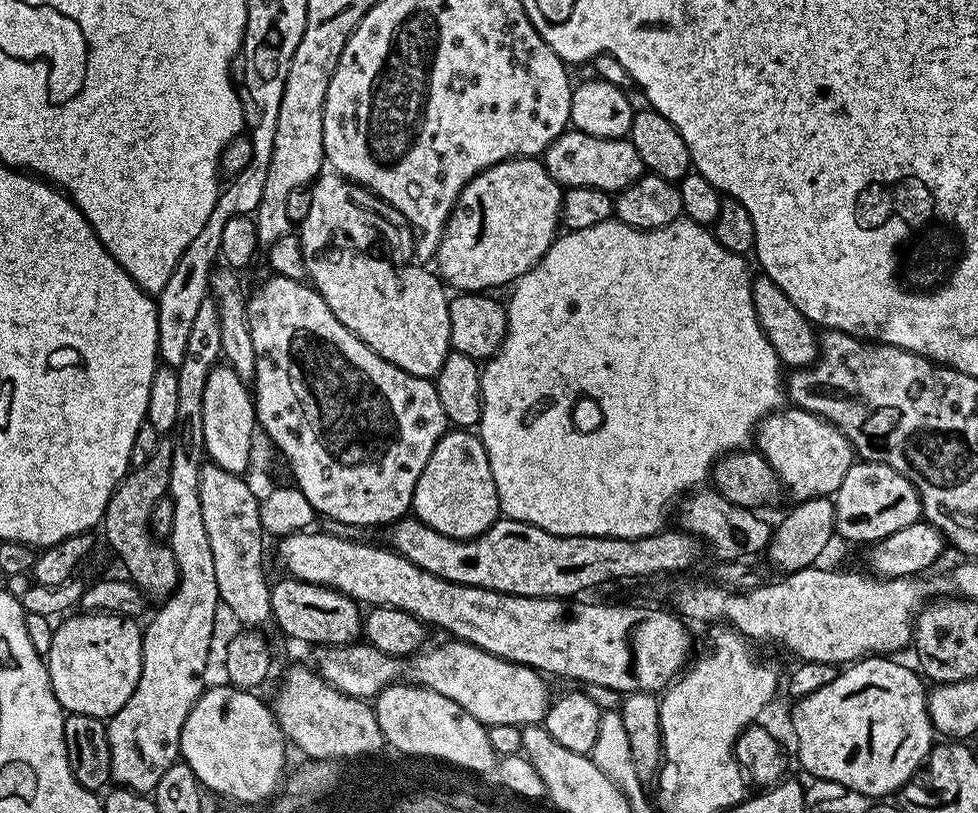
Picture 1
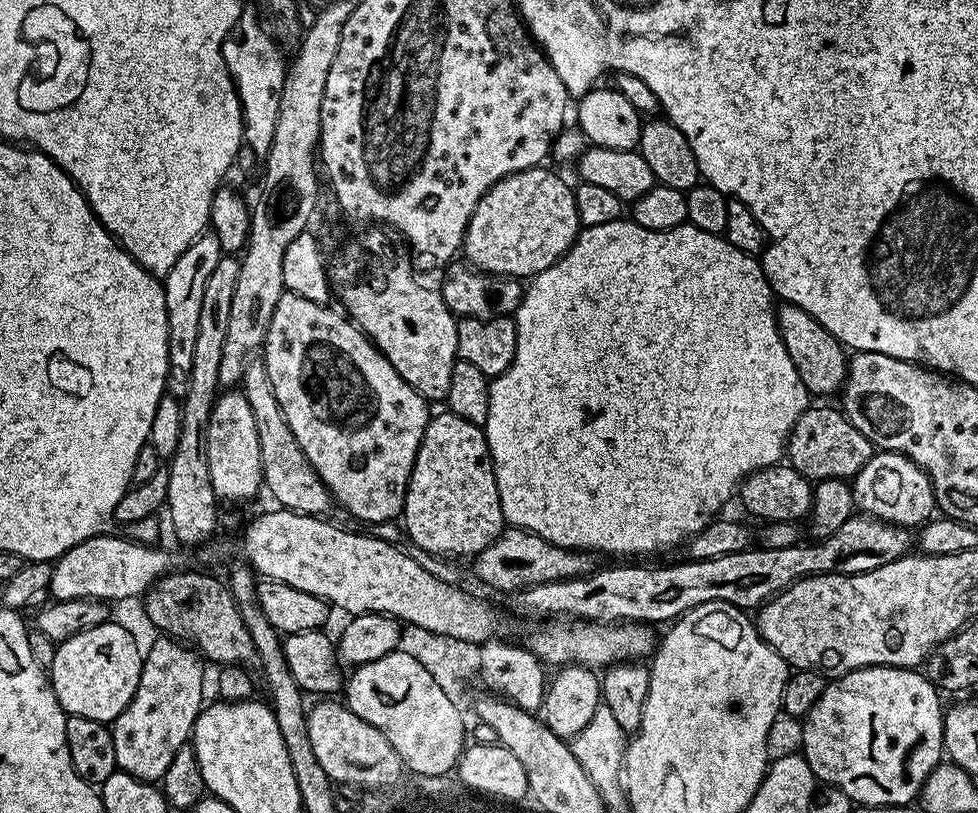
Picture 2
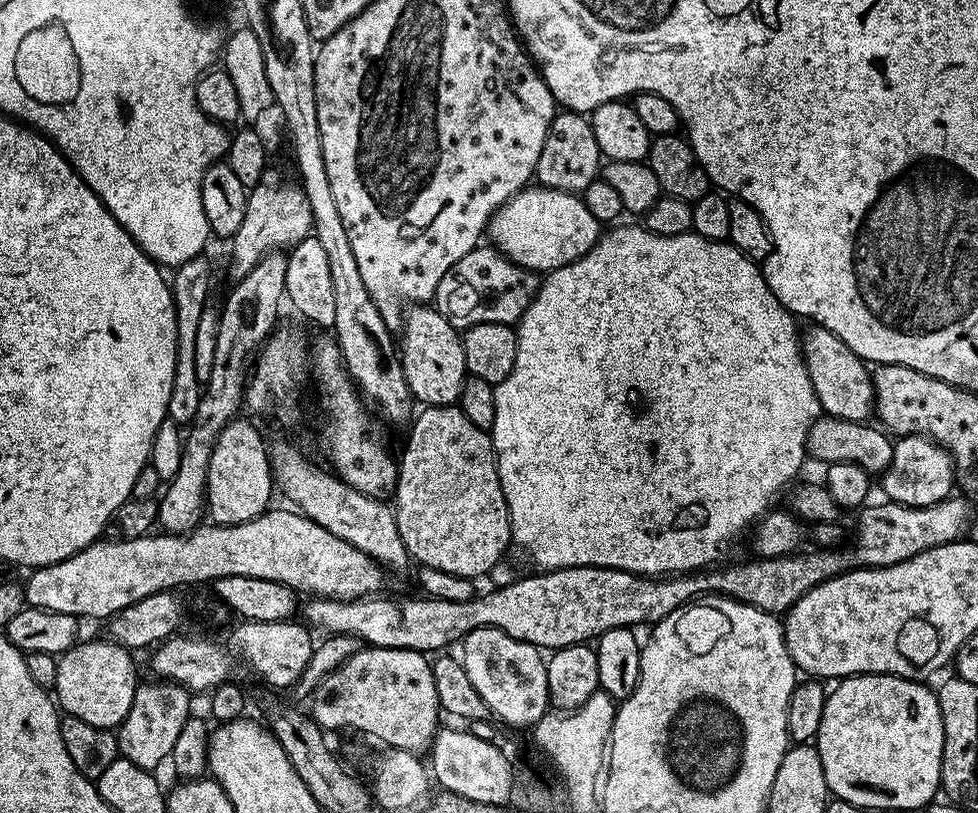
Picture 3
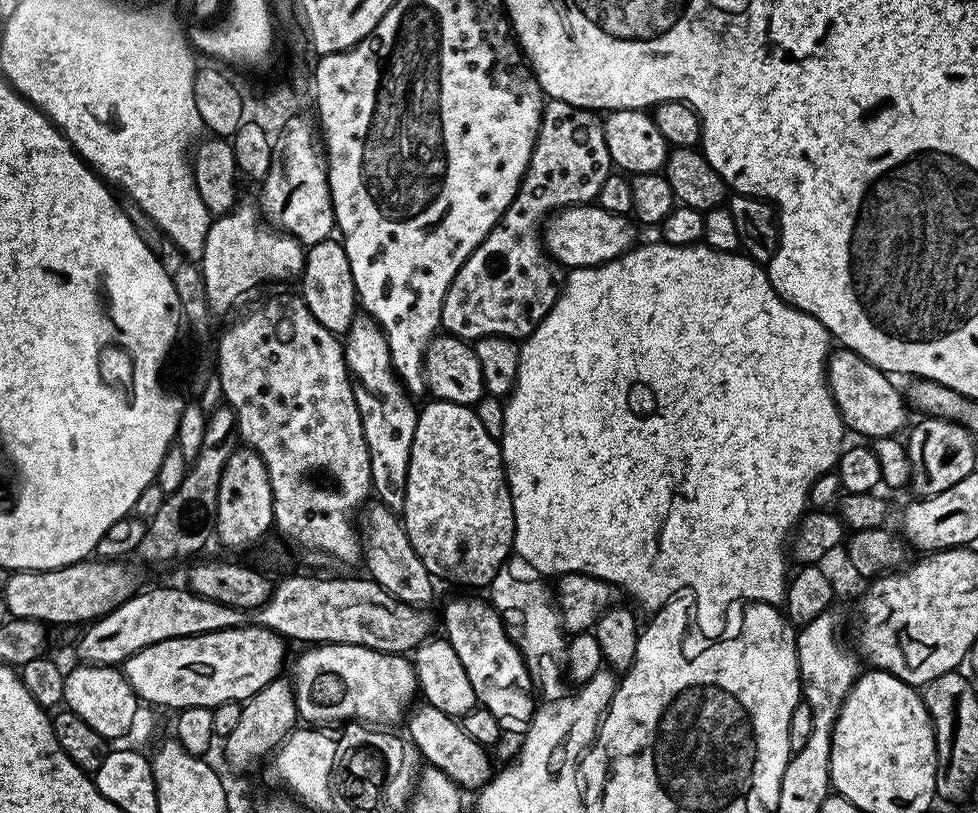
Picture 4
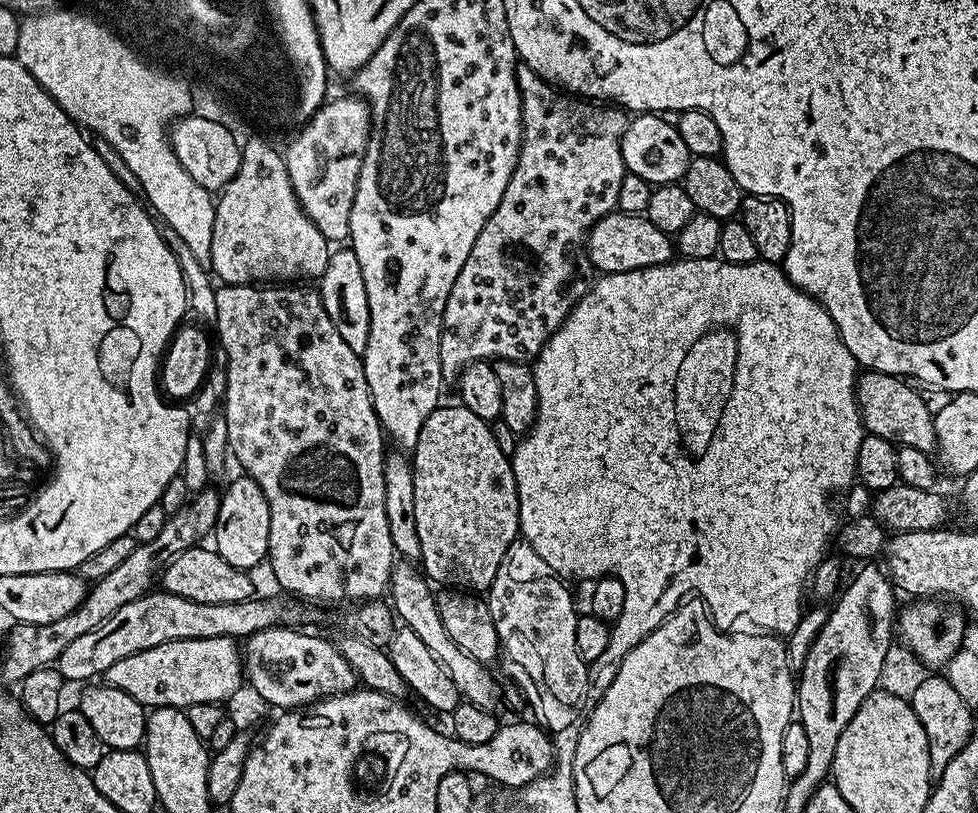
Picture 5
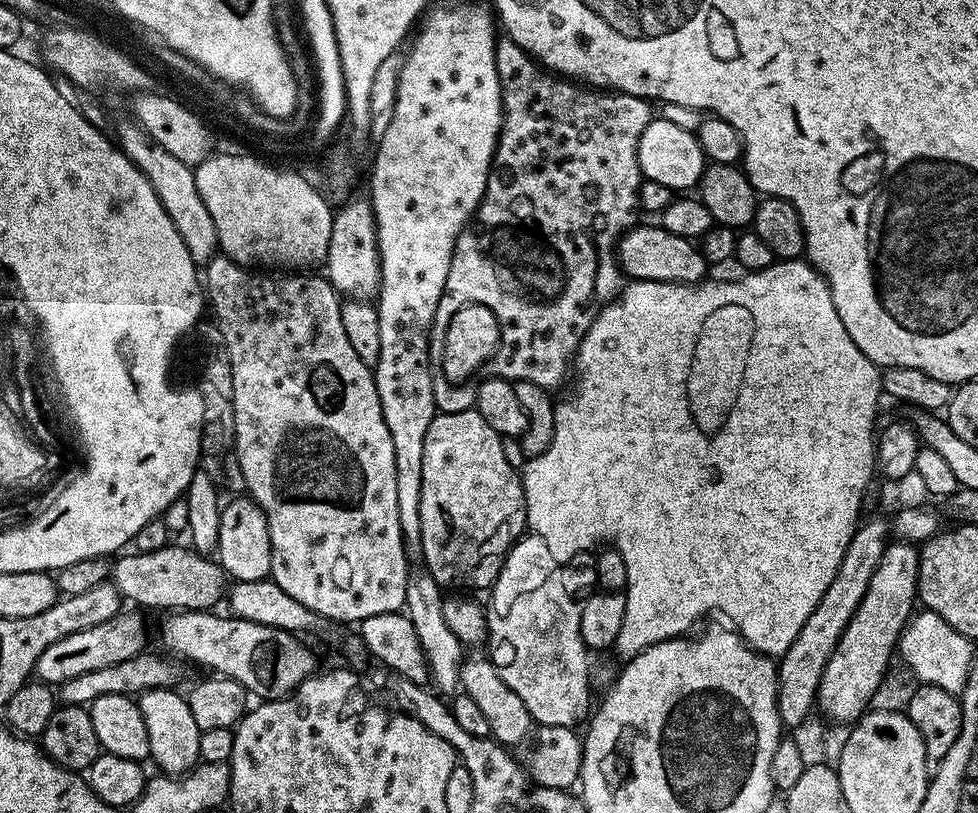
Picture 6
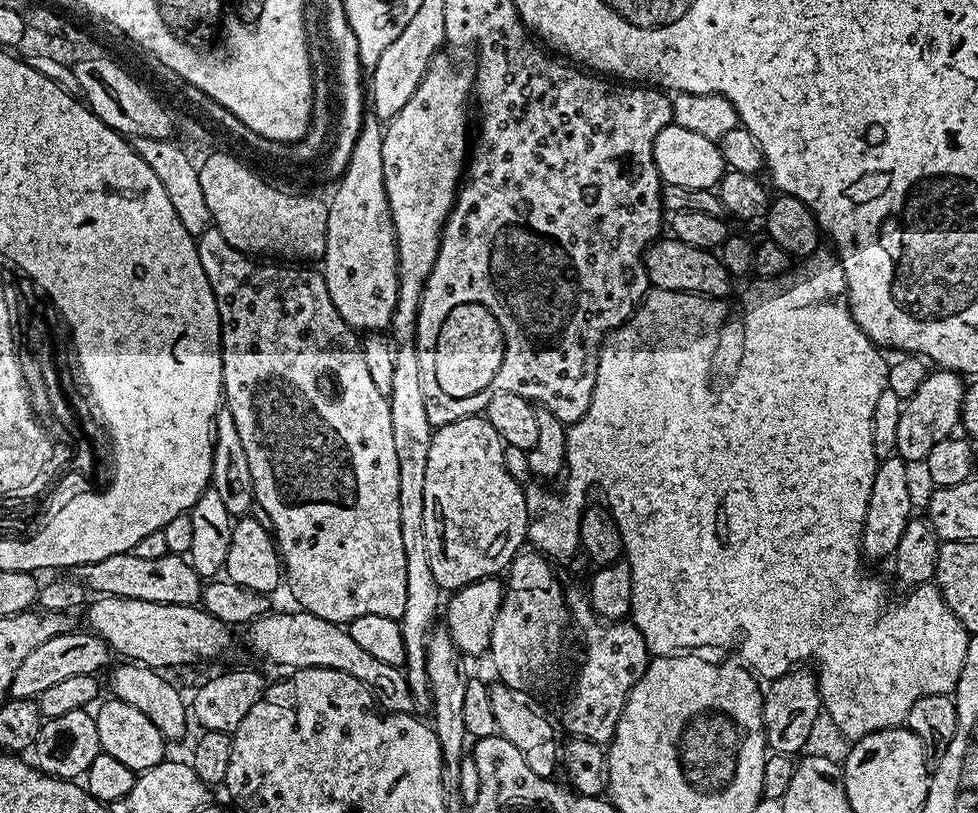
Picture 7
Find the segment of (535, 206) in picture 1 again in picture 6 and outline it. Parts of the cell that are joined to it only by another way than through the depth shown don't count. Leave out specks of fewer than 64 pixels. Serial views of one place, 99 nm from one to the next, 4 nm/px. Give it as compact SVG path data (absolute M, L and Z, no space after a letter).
M637 223L621 236L616 245L616 259L625 277L650 282L698 284L709 275L710 265L703 251L693 241L670 234L670 230L652 224Z

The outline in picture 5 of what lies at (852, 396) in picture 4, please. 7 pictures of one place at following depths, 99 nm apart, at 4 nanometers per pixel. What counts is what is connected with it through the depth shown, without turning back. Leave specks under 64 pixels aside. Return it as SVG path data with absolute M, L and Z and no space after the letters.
M861 371L856 381L856 404L860 407L864 431L878 438L886 438L896 446L931 453L936 446L932 421L934 412L931 407L928 409L927 402L911 386L907 379L885 372Z

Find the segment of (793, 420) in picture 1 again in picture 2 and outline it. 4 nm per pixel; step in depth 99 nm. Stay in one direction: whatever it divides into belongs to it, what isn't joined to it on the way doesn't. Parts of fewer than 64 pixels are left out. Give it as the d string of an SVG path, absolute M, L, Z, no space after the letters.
M810 406L798 418L788 437L786 449L787 463L797 468L804 476L813 482L838 478L848 480L870 462L874 454L872 443L848 421L847 416L839 407L816 408Z

